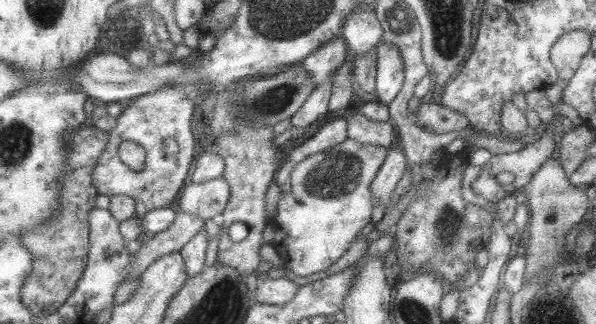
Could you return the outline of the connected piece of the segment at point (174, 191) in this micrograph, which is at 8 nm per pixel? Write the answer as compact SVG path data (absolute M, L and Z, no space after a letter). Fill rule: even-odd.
M184 87L164 88L157 92L152 92L146 96L140 96L131 106L122 111L118 117L117 126L112 130L112 141L108 144L108 149L102 157L102 161L98 164L98 169L94 172L94 181L101 195L116 197L118 195L130 195L137 200L138 216L144 219L150 212L156 209L167 208L176 205L176 199L182 193L182 189L186 187L186 179L190 177L192 171L192 163L196 159L196 149L198 149L198 141L196 135L192 131L192 117L196 113L196 99L189 99L188 91L190 89ZM124 141L134 141L144 146L149 151L148 166L142 171L134 171L130 169L127 163L120 159L120 145Z

